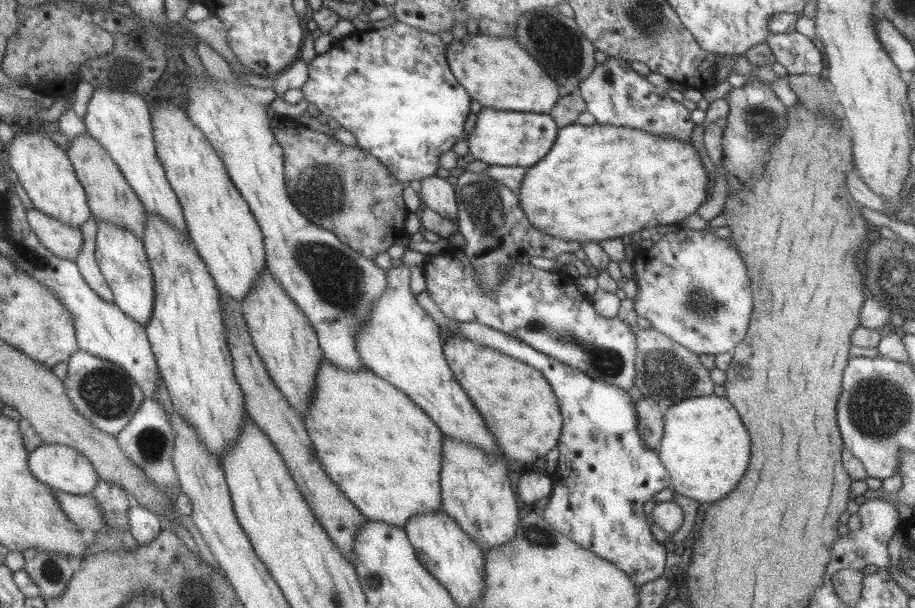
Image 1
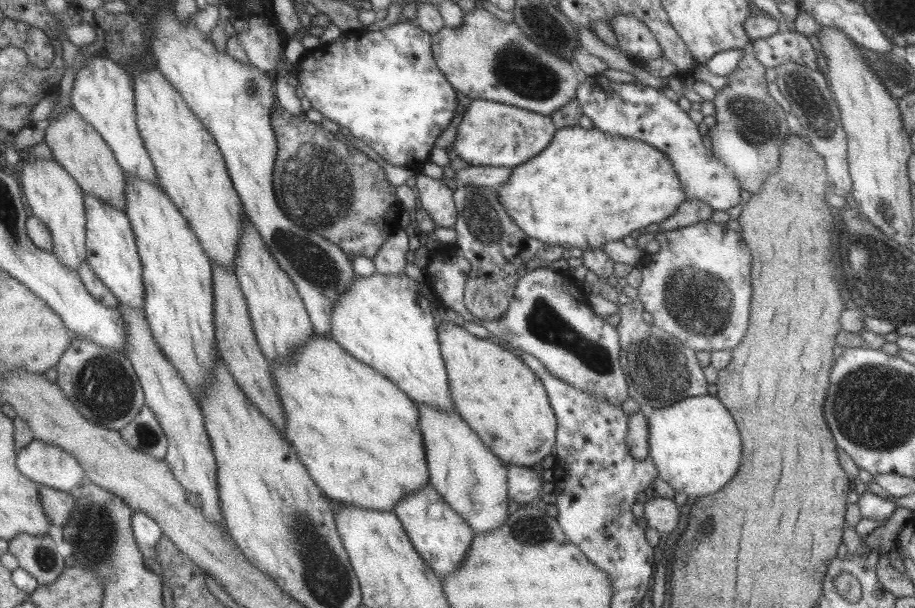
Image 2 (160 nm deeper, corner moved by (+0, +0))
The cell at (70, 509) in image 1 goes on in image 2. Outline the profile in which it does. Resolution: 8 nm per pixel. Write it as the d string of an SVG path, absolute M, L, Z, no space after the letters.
M40 485L39 502L50 525L46 532L55 542L61 538L62 524L66 521L74 502L74 495Z

